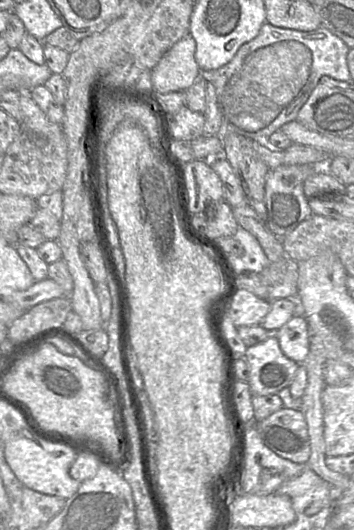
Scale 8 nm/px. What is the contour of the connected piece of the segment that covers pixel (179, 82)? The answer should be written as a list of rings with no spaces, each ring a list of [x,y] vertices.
[[[187,35],[178,41],[151,72],[155,93],[185,91],[202,74],[196,60],[196,42]]]

